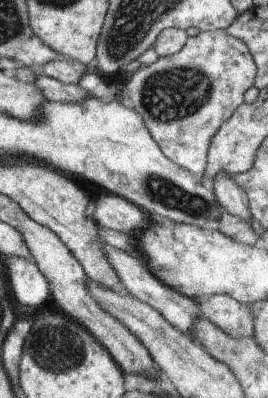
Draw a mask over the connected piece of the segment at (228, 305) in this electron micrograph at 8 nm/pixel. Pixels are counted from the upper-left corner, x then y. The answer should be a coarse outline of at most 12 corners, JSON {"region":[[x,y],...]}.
{"region":[[204,297],[197,311],[228,336],[252,335],[250,307]]}

